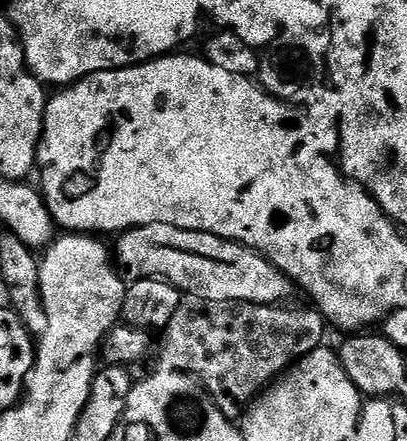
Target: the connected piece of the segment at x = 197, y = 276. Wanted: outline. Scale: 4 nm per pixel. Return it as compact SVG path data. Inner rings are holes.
M159 223L133 227L116 241L114 259L129 280L162 279L193 299L280 305L294 292L292 280L263 255L217 235Z

